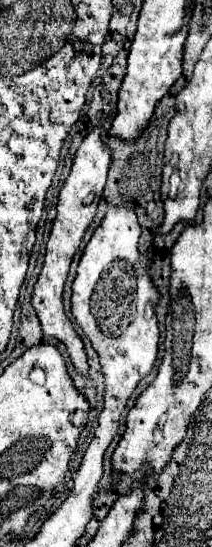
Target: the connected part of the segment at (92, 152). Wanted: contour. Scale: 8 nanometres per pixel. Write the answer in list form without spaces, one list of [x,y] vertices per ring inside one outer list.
[[[95,126],[83,140],[83,144],[79,146],[75,158],[73,158],[73,166],[71,166],[71,174],[65,180],[65,186],[61,188],[59,194],[59,202],[57,202],[57,216],[53,220],[51,226],[51,234],[49,234],[49,242],[47,242],[47,254],[45,254],[45,264],[43,270],[39,274],[39,280],[35,284],[33,290],[33,308],[41,320],[41,328],[47,336],[55,336],[57,340],[61,340],[67,346],[67,352],[75,364],[75,368],[85,374],[87,372],[87,354],[85,354],[85,346],[83,340],[79,338],[79,334],[75,332],[71,320],[65,314],[63,308],[63,284],[67,280],[69,274],[69,266],[71,260],[81,244],[81,238],[85,234],[85,230],[89,228],[91,220],[95,218],[97,212],[97,204],[101,200],[103,188],[105,188],[105,180],[107,180],[107,170],[111,164],[111,148],[107,144],[103,144],[101,140],[101,128]]]

